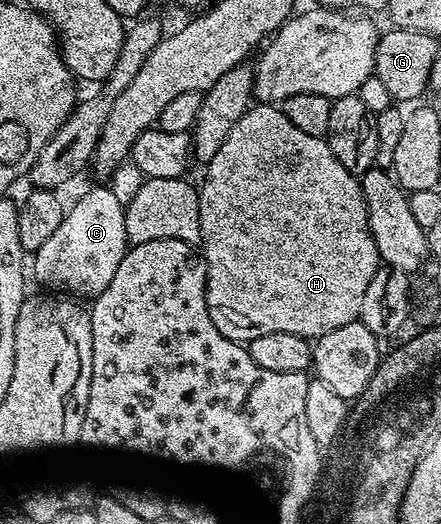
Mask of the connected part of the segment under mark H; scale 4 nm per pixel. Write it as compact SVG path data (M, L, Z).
M261 104L248 109L246 114L242 114L242 118L238 118L238 122L234 122L234 130L230 130L230 134L226 138L226 142L222 142L222 146L218 150L218 154L214 154L214 158L206 166L208 172L204 176L204 185L199 185L198 191L200 194L200 221L202 222L202 255L205 264L208 266L208 313L212 315L212 320L218 326L218 330L224 336L229 336L237 342L247 342L258 338L262 334L274 334L275 332L285 332L286 334L298 334L315 338L330 334L330 330L338 330L338 326L346 326L353 323L359 317L362 310L362 297L366 295L366 286L370 286L370 278L374 278L374 274L380 267L382 261L378 254L378 246L372 237L370 230L370 222L368 221L368 211L366 210L366 202L364 201L364 190L361 181L357 179L353 173L346 170L346 166L342 166L342 162L338 162L338 158L334 158L334 154L330 150L327 139L314 134L306 134L306 130L298 130L298 126L294 126L294 122L290 122L290 118L286 118L286 114L276 104Z

